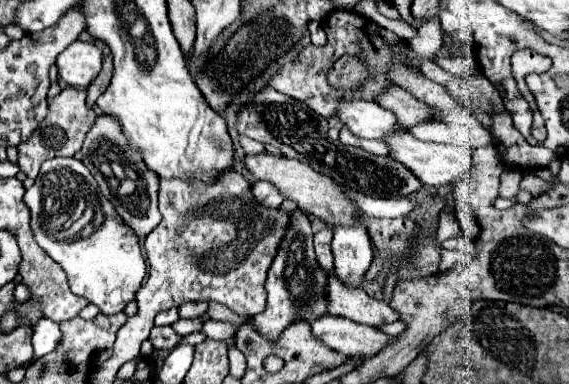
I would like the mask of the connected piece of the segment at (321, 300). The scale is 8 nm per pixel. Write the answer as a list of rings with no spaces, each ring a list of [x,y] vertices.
[[[301,210],[293,212],[289,232],[287,232],[285,240],[279,244],[277,256],[269,268],[265,288],[269,294],[267,308],[265,308],[265,312],[249,318],[247,324],[253,324],[255,332],[259,332],[269,342],[277,342],[281,332],[297,320],[311,322],[311,320],[317,320],[327,314],[327,290],[325,290],[327,274],[325,274],[325,270],[321,270],[321,266],[315,258],[311,224]]]

